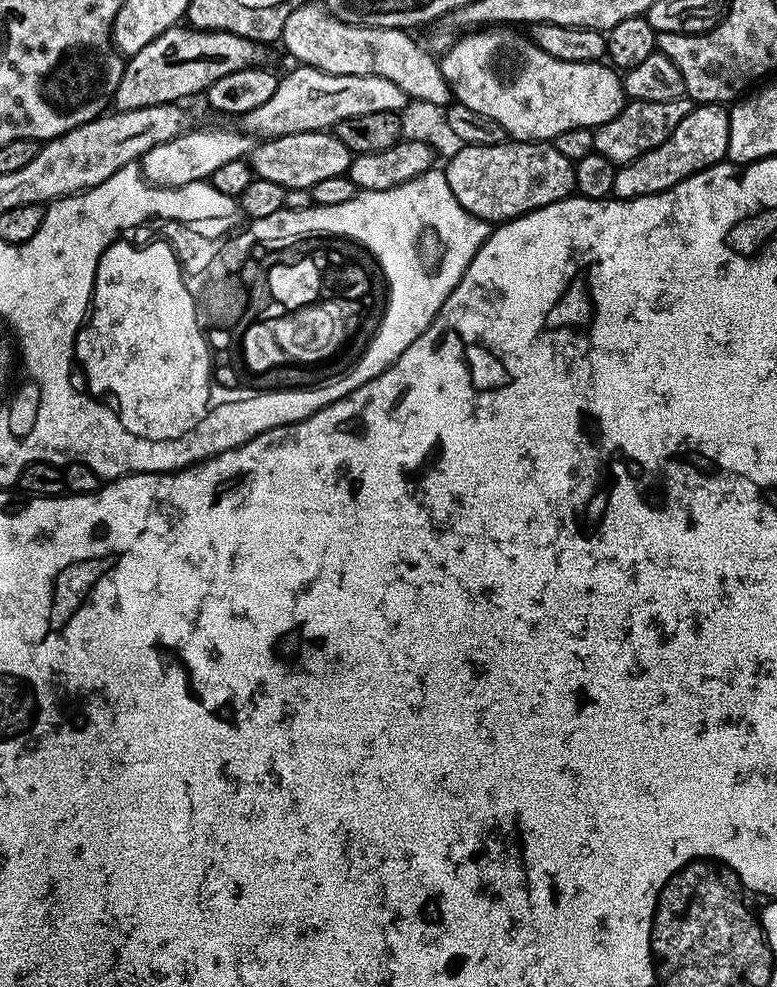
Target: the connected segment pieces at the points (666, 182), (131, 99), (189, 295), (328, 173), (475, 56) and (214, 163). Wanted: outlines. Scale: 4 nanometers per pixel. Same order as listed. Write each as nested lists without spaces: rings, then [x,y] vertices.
[[[696,104],[662,146],[617,167],[612,196],[618,200],[653,196],[670,190],[695,172],[721,163],[728,154],[728,113],[729,109],[722,104]]]
[[[191,26],[167,28],[154,42],[142,46],[127,57],[124,73],[114,93],[119,111],[138,110],[146,106],[174,104],[195,92],[207,93],[218,78],[234,74],[234,70],[263,65],[265,45],[229,32],[204,32]]]
[[[152,212],[148,216],[148,232],[138,234],[132,242],[124,242],[122,246],[112,248],[106,258],[102,260],[100,274],[98,274],[98,298],[104,302],[104,310],[94,313],[94,322],[90,322],[82,332],[78,328],[78,356],[82,362],[82,368],[86,370],[86,378],[90,378],[90,394],[101,394],[101,403],[105,407],[108,416],[128,432],[128,436],[136,436],[136,440],[148,440],[148,444],[158,444],[158,438],[178,436],[184,430],[188,430],[192,424],[198,422],[202,416],[202,406],[206,402],[206,380],[208,380],[208,360],[206,360],[206,348],[202,344],[202,308],[204,308],[204,290],[200,288],[200,272],[188,272],[182,248],[186,244],[186,224],[180,220],[180,216],[160,216],[160,212]]]
[[[331,131],[299,132],[264,138],[253,147],[250,163],[253,177],[266,182],[278,182],[286,190],[304,188],[310,190],[325,178],[345,175],[353,158],[353,152]]]
[[[488,26],[483,30],[472,30],[467,34],[461,35],[464,37],[461,40],[459,37],[453,43],[452,47],[443,53],[440,60],[440,69],[444,77],[448,80],[449,86],[452,88],[453,97],[459,103],[470,106],[470,110],[474,110],[486,118],[494,118],[494,122],[498,122],[498,126],[502,126],[505,133],[516,142],[551,142],[558,134],[562,134],[562,130],[574,130],[575,128],[590,128],[595,130],[602,122],[610,122],[610,118],[614,118],[614,114],[618,114],[623,110],[626,103],[624,85],[621,73],[615,67],[609,66],[604,62],[579,64],[578,62],[562,62],[558,58],[550,58],[550,54],[546,54],[546,50],[539,48],[525,33],[523,36],[520,32],[523,31],[517,30],[512,26]]]
[[[235,127],[195,128],[170,138],[168,142],[162,142],[160,146],[154,146],[154,150],[146,150],[146,154],[140,157],[140,171],[148,183],[156,184],[159,188],[177,188],[199,180],[207,181],[214,174],[214,170],[218,170],[218,166],[243,160],[249,155],[244,149],[246,142],[238,138],[238,130]]]

